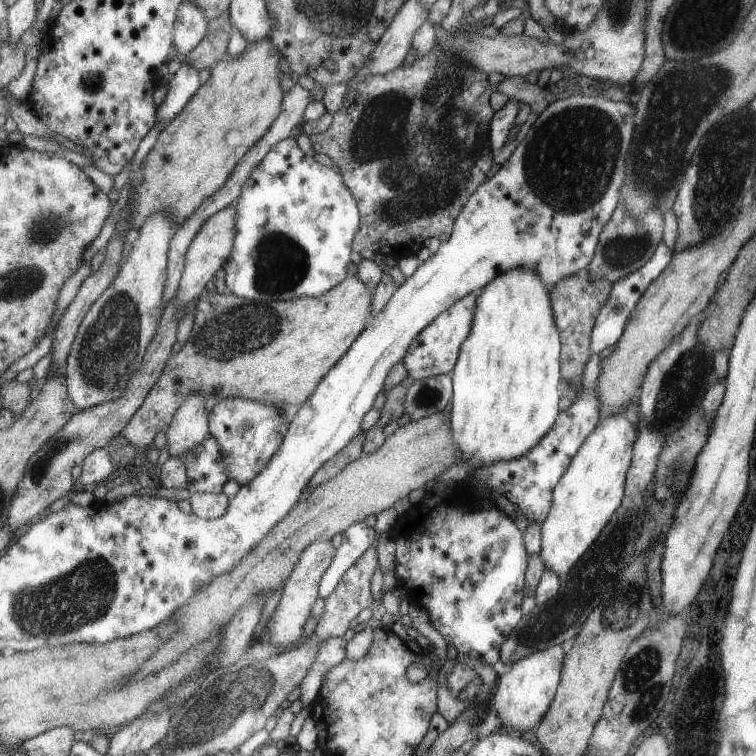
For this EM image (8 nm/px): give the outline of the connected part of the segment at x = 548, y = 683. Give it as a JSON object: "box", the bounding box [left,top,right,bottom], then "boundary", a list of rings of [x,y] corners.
{"box":[491,644,568,734],"boundary":[[[568,644],[550,646],[510,665],[510,672],[499,678],[491,698],[494,710],[502,719],[503,730],[515,730],[520,734],[537,727],[556,698],[560,670],[564,670]]]}

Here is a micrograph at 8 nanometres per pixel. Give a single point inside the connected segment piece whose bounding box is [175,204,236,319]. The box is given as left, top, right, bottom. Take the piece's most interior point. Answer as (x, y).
(213, 245)

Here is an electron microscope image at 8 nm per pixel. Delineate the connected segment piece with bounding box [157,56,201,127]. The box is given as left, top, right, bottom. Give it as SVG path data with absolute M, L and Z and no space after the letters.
M186 56L180 57L182 66L169 82L170 90L158 108L159 125L166 127L182 111L188 100L201 88L199 71L186 63Z

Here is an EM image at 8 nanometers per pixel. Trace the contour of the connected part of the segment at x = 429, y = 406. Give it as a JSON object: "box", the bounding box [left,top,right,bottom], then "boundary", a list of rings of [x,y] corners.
{"box":[405,373,453,421],"boundary":[[[447,373],[415,381],[414,384],[407,389],[405,413],[411,414],[412,420],[416,421],[420,418],[435,414],[436,412],[445,411],[450,406],[452,396],[453,381]]]}

